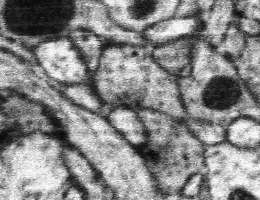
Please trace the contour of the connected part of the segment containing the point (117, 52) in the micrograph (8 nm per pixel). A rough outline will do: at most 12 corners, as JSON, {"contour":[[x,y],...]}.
{"contour":[[108,44],[90,81],[103,103],[154,109],[205,145],[227,126],[192,119],[154,47]]}

